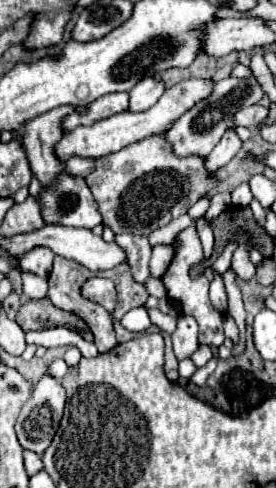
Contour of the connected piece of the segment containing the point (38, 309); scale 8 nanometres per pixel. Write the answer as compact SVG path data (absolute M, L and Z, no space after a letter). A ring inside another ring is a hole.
M48 297L40 299L40 301L30 299L30 301L22 303L22 307L18 309L18 315L16 315L16 323L24 331L46 329L46 327L56 327L56 325L70 325L70 327L78 329L84 339L94 341L92 331L88 329L84 319L76 317L76 313L68 313L68 311L54 307L52 301L48 301Z

